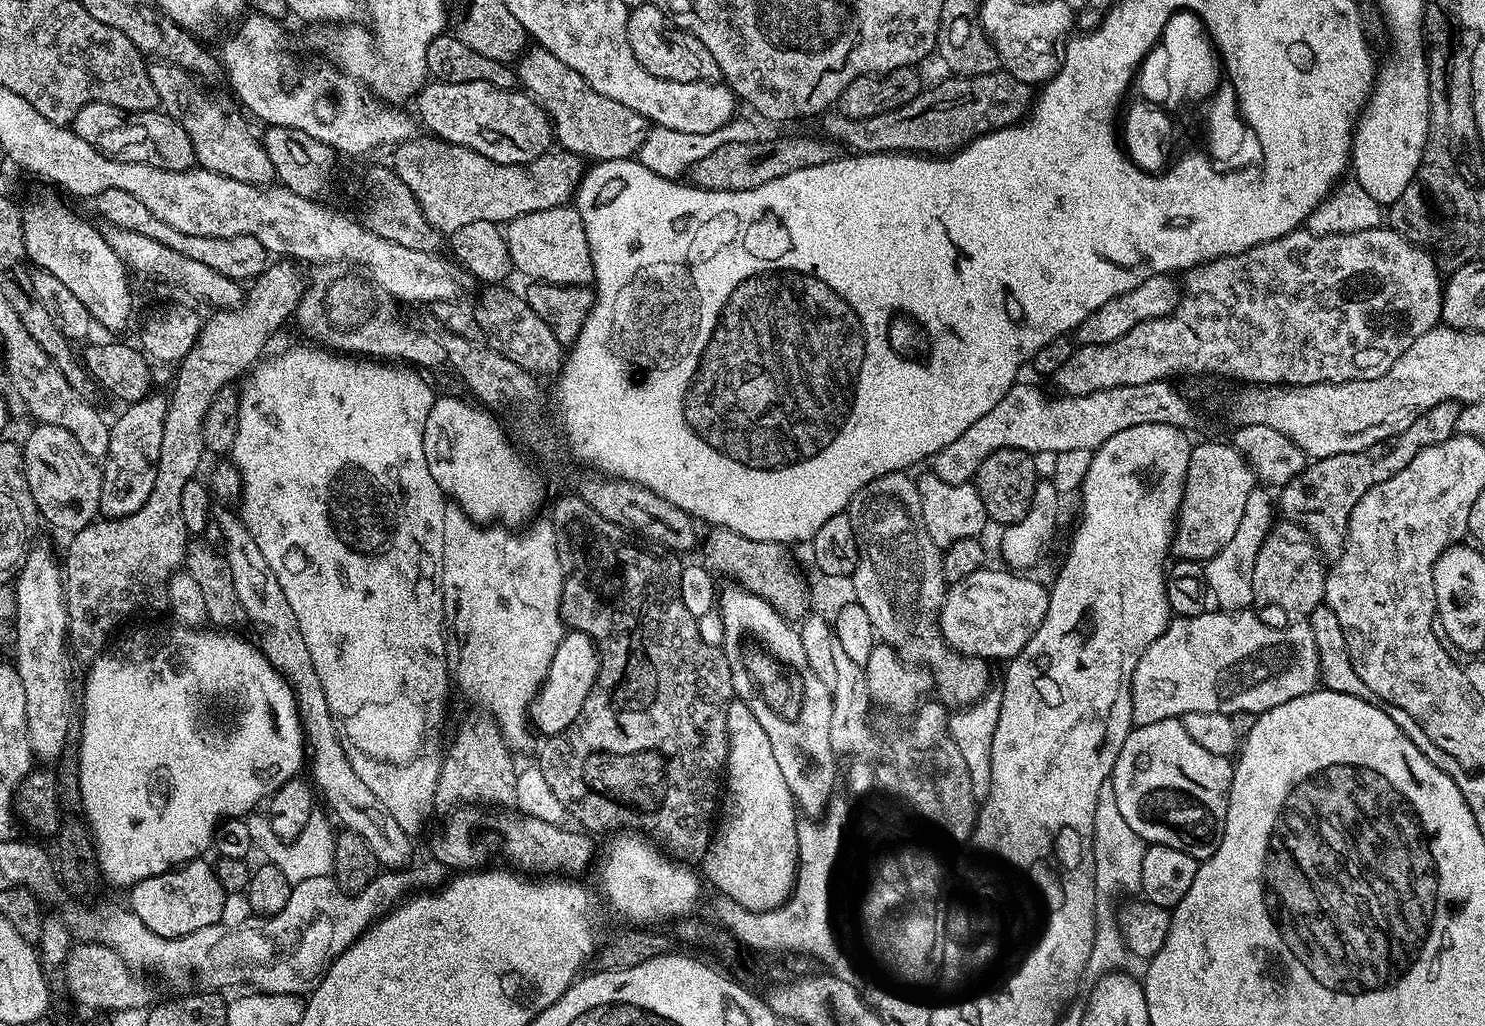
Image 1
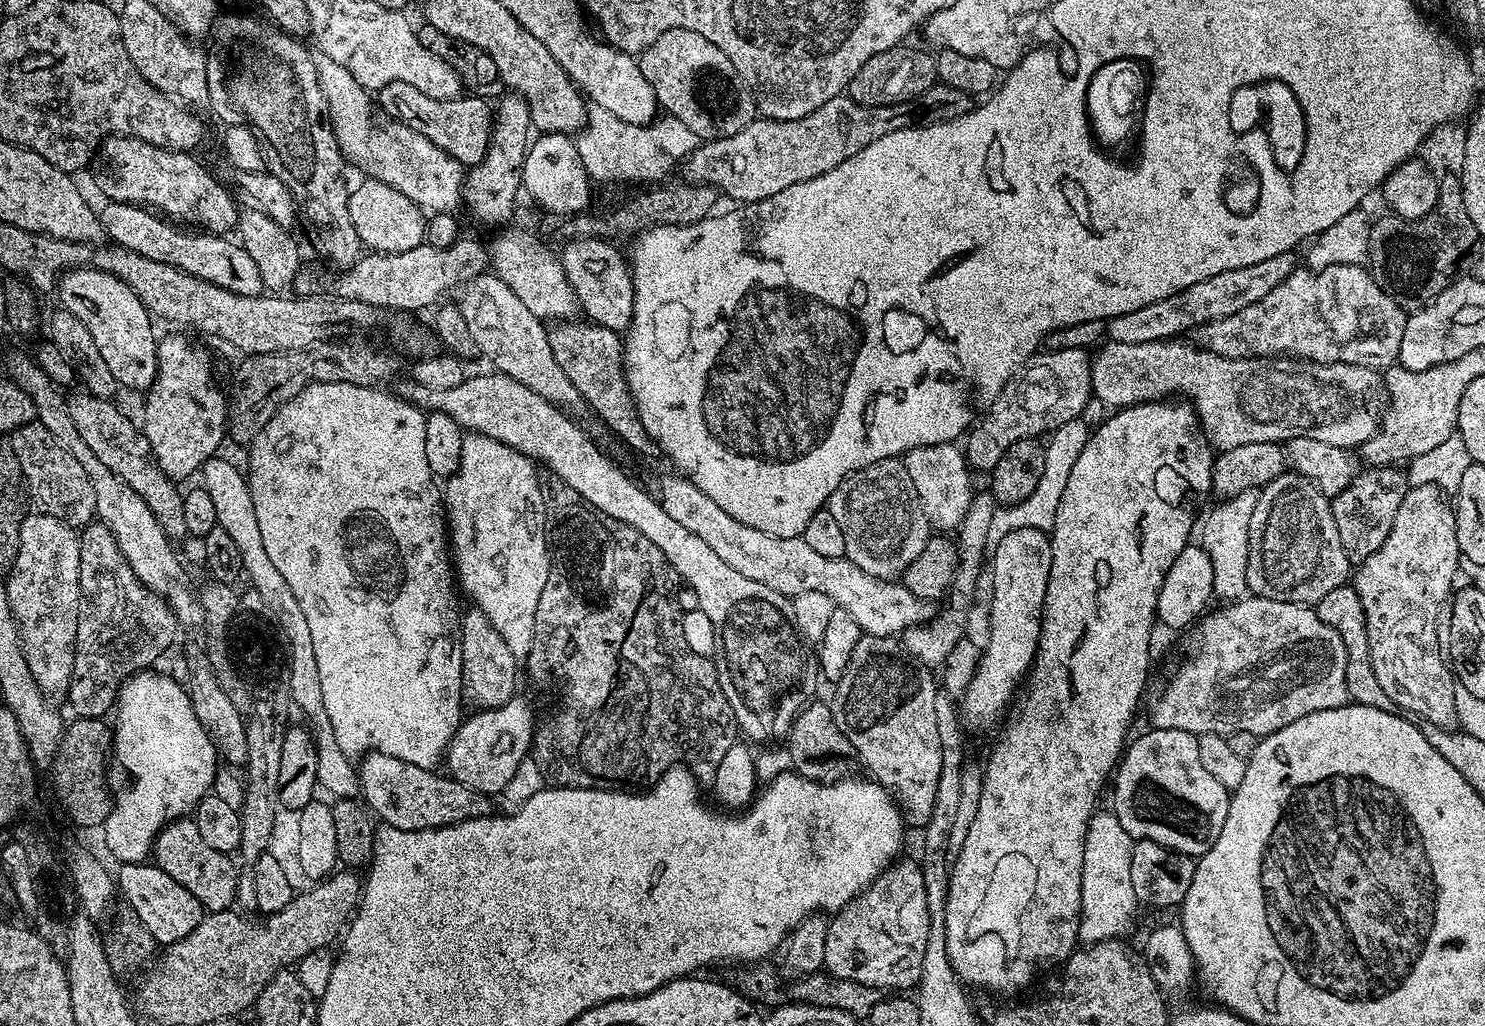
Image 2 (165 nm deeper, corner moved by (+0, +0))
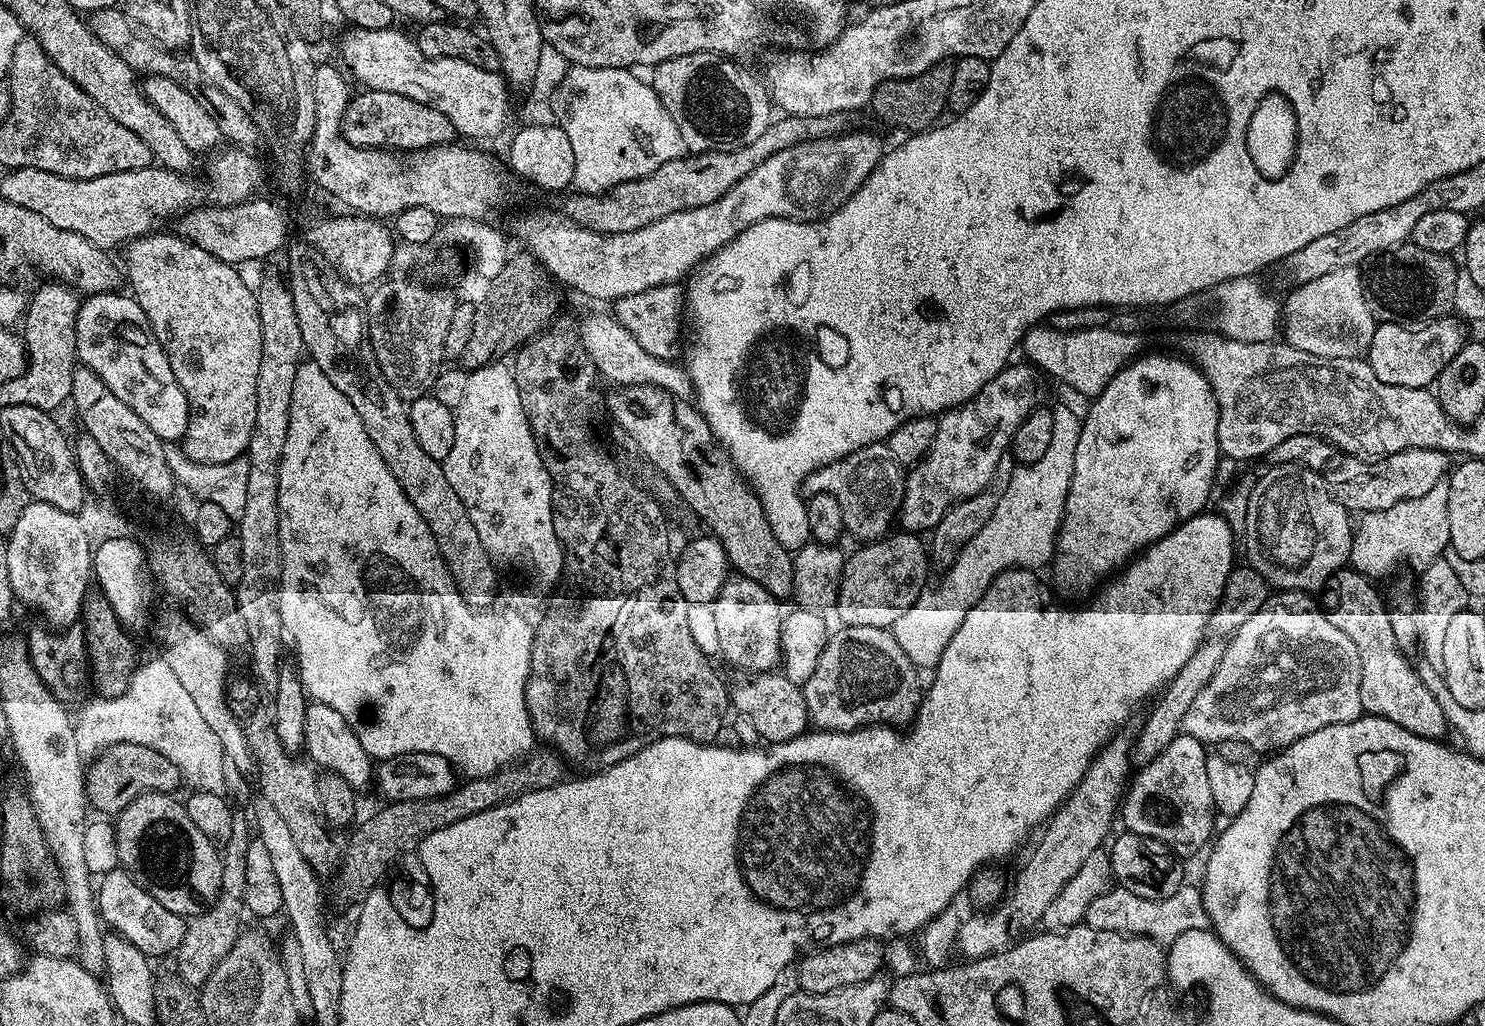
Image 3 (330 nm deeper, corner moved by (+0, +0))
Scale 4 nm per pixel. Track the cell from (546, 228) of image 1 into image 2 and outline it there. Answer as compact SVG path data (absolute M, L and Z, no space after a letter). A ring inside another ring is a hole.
M576 238L562 251L562 263L583 315L591 323L623 333L634 314L634 282L629 261L625 257L623 260L615 247L619 248L604 238Z

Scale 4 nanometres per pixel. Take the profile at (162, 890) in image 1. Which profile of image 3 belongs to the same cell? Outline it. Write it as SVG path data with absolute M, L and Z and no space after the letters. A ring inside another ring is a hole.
M119 866L99 877L94 903L100 909L101 921L115 935L126 938L126 942L134 942L134 946L138 946L138 950L142 950L149 958L164 956L167 952L168 955L175 953L182 942L185 917L174 914L174 910L166 910L158 898L138 886L138 882L134 882L134 878L130 878L130 874Z

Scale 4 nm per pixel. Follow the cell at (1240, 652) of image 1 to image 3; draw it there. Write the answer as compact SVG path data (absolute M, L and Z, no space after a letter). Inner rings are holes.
M1277 591L1258 614L1253 614L1227 641L1224 657L1210 682L1194 698L1182 725L1183 735L1198 738L1205 746L1227 740L1250 742L1261 754L1289 748L1298 738L1322 730L1322 726L1354 722L1365 715L1362 706L1362 662L1354 642L1333 626L1323 607L1307 592Z

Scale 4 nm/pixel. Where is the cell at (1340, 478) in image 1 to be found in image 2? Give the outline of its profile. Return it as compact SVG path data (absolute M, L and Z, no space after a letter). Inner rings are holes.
M1368 466L1342 494L1331 497L1334 526L1338 526L1338 538L1342 541L1342 550L1346 550L1349 565L1366 562L1366 558L1386 542L1386 534L1390 534L1390 526L1394 526L1394 514L1398 514L1398 506L1402 506L1409 487L1408 477L1399 467Z

